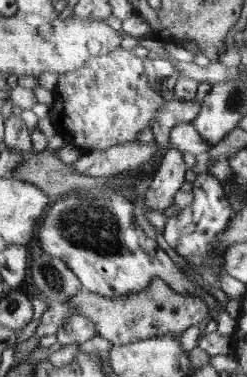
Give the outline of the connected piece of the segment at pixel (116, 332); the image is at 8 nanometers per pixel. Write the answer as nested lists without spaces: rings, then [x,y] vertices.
[[[156,276],[146,290],[140,290],[136,294],[126,294],[121,298],[108,298],[82,288],[78,295],[68,297],[64,302],[72,308],[76,308],[78,314],[87,316],[96,324],[98,333],[106,340],[122,346],[135,340],[146,340],[154,337],[162,337],[168,333],[180,335],[190,326],[202,328],[210,319],[208,311],[210,306],[200,296],[182,296],[178,294],[162,277]]]

